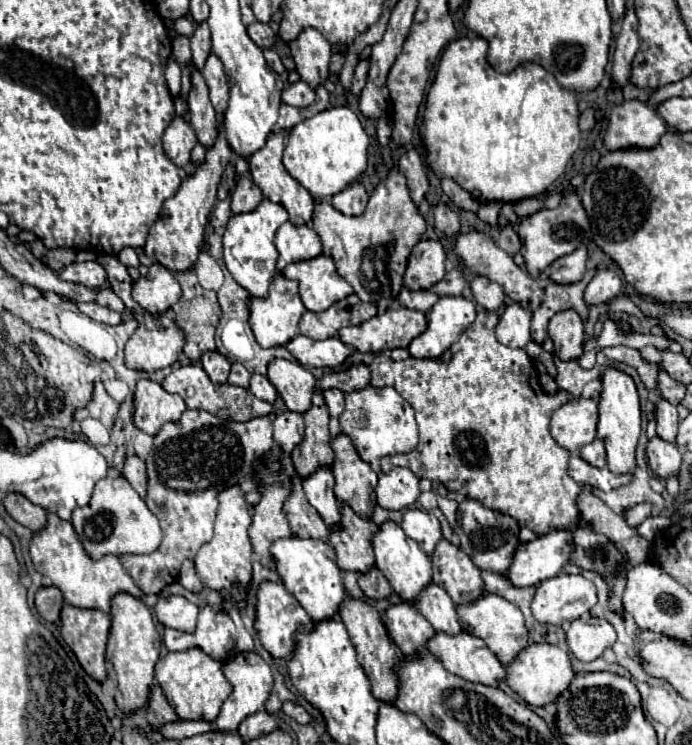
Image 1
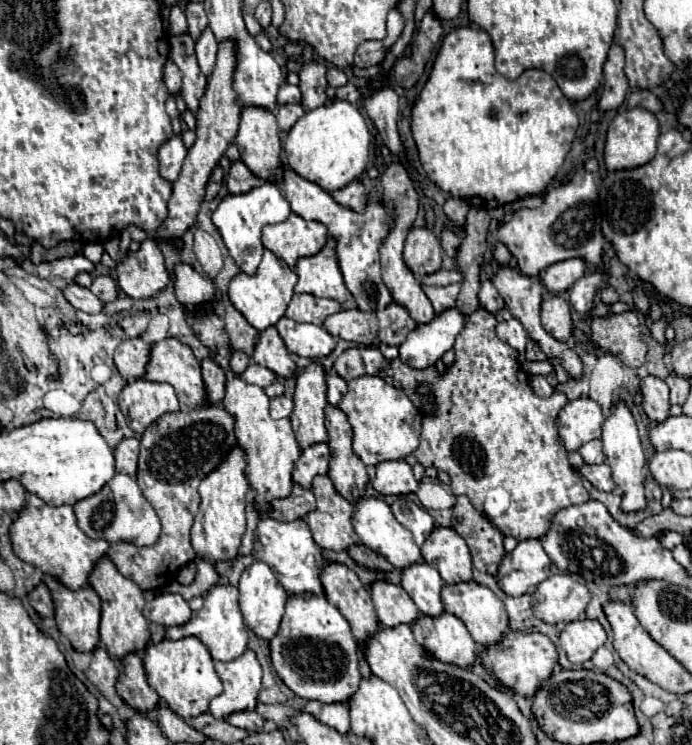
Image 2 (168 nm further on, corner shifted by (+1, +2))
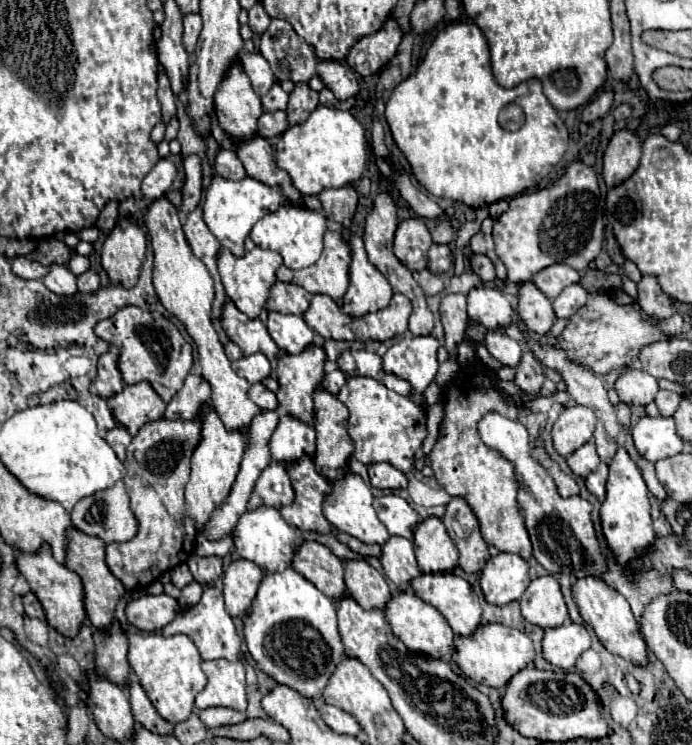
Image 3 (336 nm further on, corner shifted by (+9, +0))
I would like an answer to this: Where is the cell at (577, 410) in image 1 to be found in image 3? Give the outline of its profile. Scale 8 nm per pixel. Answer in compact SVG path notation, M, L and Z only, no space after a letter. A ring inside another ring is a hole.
M571 403L563 409L553 425L553 447L561 457L571 455L583 443L587 443L595 429L593 409Z

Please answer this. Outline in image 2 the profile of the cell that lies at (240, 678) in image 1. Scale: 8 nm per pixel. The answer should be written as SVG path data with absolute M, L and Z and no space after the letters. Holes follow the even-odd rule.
M247 649L233 661L219 661L215 663L215 671L223 683L223 693L211 699L211 715L223 719L233 711L253 711L261 689L261 665L255 653Z

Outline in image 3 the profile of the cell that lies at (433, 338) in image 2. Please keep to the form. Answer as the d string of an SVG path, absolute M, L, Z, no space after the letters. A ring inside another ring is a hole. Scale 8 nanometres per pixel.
M433 335L401 337L383 355L383 369L407 379L415 393L423 393L437 375L439 347L441 341Z

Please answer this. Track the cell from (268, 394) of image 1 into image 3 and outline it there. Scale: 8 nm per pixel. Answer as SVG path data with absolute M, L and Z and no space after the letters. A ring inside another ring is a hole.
M255 353L249 357L241 357L239 361L233 361L233 369L237 375L247 379L249 383L263 381L265 377L271 375L271 363L263 353Z

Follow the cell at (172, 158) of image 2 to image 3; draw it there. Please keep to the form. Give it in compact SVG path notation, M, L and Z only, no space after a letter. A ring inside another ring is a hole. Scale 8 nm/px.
M167 157L159 159L157 165L143 179L141 189L143 189L145 199L155 201L157 197L163 197L171 189L171 183L175 181L175 177L177 177L175 163L171 159L167 159Z

